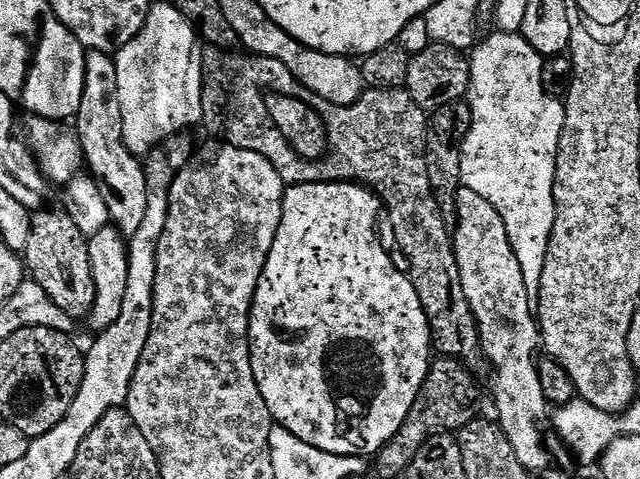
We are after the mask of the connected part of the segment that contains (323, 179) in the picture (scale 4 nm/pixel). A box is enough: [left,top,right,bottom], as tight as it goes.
[203,47,480,361]

